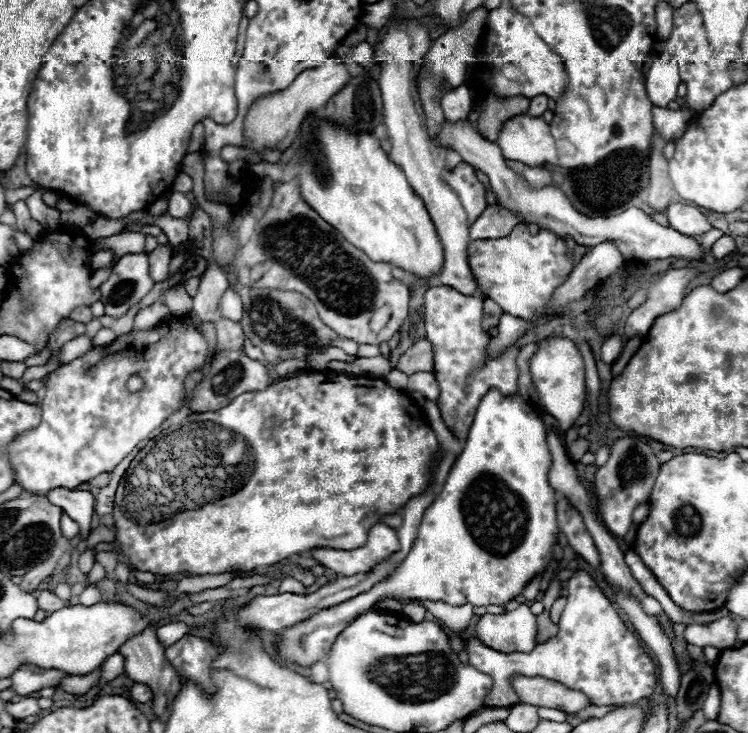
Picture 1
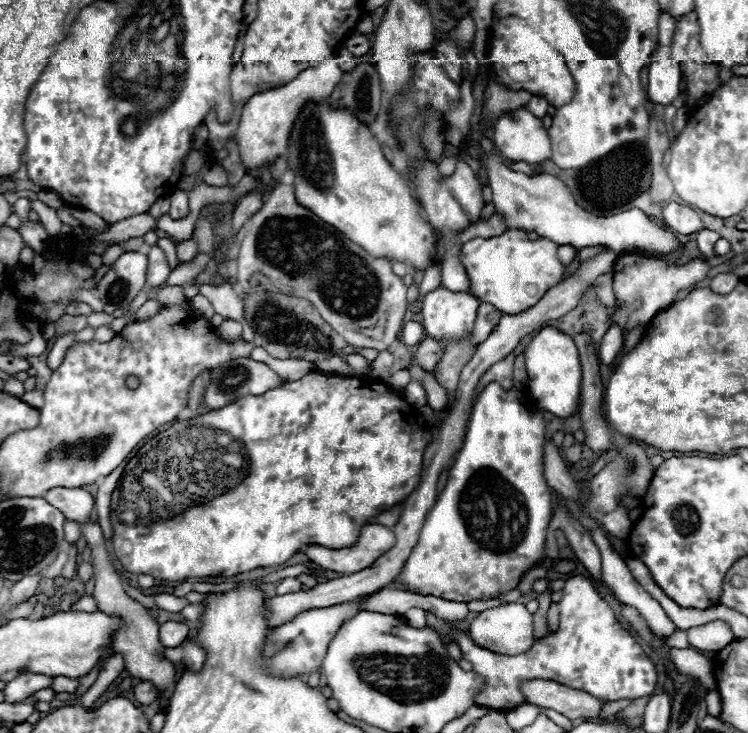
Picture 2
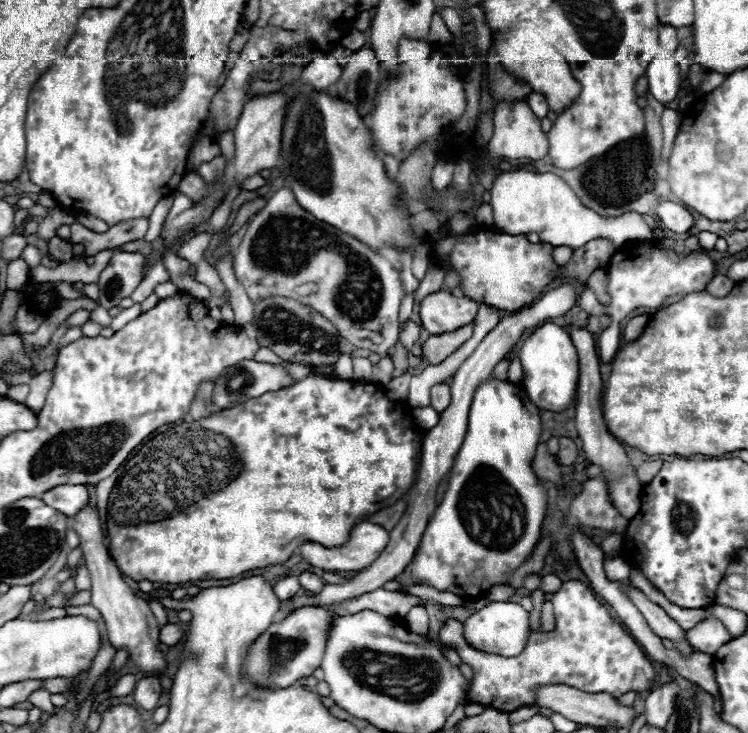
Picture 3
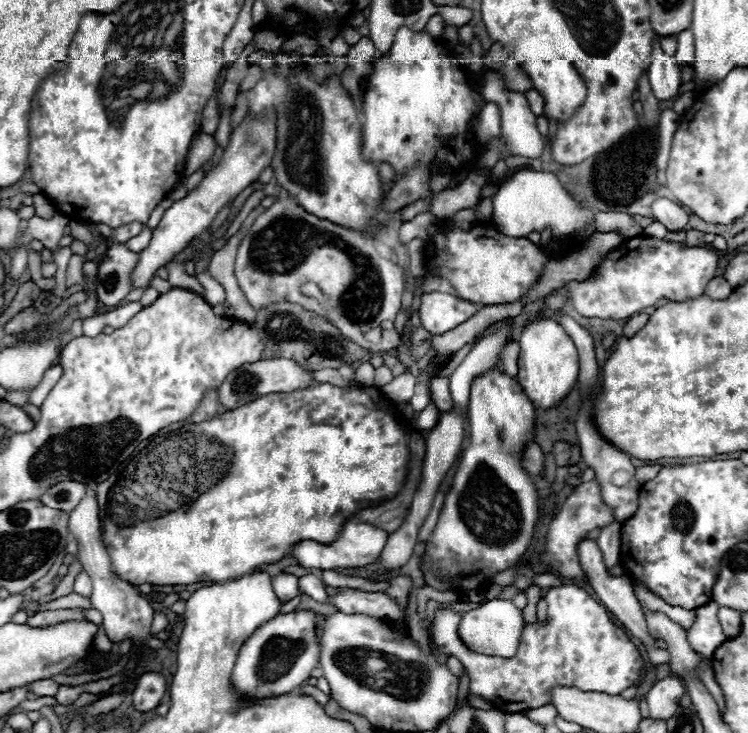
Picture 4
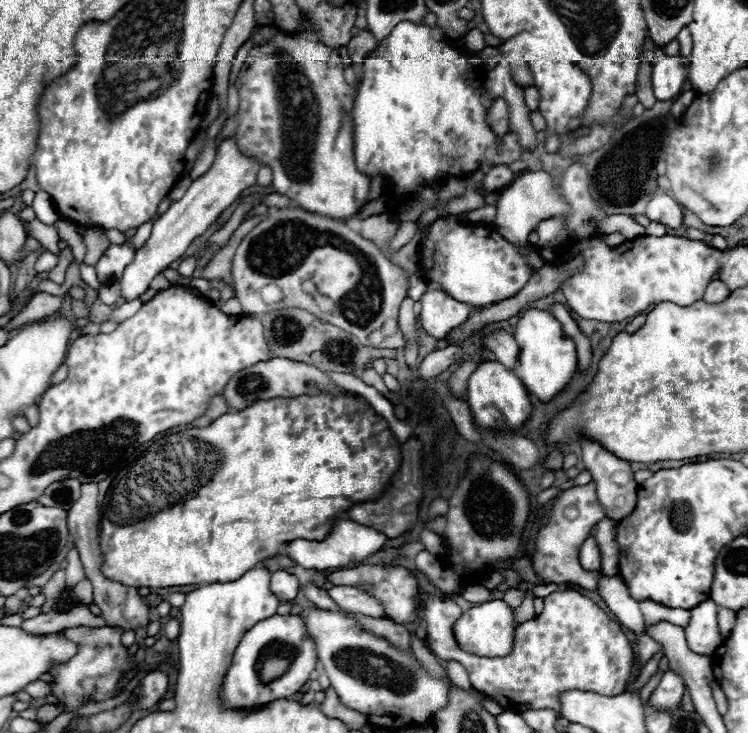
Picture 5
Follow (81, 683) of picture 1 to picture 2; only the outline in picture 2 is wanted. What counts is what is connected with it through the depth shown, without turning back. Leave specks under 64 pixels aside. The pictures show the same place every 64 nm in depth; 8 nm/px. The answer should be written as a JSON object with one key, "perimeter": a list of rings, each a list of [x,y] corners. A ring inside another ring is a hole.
{"perimeter":[[[56,676],[50,688],[54,692],[70,692],[70,694],[74,694],[76,688],[78,688],[78,680],[76,678],[72,680],[72,678],[66,678],[66,676]]]}

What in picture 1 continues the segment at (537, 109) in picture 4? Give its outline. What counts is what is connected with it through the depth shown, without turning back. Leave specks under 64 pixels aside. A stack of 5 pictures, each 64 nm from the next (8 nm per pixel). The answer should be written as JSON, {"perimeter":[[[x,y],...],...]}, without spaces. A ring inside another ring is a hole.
{"perimeter":[[[534,96],[534,98],[530,100],[530,108],[528,108],[528,114],[530,114],[530,116],[538,118],[538,116],[542,116],[546,110],[548,110],[548,98],[546,98],[546,96]]]}

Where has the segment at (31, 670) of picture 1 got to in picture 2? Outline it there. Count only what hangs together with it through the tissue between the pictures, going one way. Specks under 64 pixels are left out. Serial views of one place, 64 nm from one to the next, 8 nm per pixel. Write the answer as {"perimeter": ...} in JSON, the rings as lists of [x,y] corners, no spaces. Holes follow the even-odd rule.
{"perimeter":[[[22,674],[16,680],[8,682],[4,692],[4,702],[8,704],[16,704],[16,702],[24,702],[26,698],[30,698],[34,692],[42,690],[42,688],[50,688],[54,678],[44,676],[44,674]]]}

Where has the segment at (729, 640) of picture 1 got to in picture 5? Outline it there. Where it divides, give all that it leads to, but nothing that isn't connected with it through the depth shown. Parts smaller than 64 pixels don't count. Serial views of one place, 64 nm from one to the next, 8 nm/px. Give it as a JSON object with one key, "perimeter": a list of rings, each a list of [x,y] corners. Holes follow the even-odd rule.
{"perimeter":[[[704,600],[690,610],[690,622],[684,626],[688,648],[696,654],[712,654],[722,644],[718,630],[718,606],[712,600]]]}

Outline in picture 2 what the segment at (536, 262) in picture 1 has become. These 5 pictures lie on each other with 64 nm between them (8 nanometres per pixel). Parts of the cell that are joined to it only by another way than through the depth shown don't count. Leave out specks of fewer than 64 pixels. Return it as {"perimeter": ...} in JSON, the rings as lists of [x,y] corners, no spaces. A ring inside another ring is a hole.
{"perimeter":[[[508,230],[502,236],[464,242],[460,246],[460,262],[468,274],[472,296],[496,306],[504,314],[516,314],[524,312],[524,308],[532,308],[548,288],[562,280],[566,266],[560,264],[556,250],[558,244],[546,238],[532,242],[524,230]]]}

